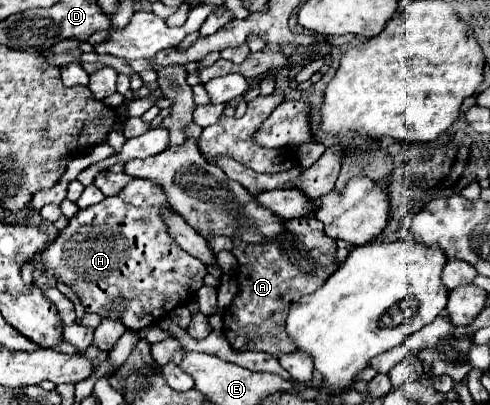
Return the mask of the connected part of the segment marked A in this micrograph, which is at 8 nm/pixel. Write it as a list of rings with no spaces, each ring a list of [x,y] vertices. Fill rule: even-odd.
[[[303,216],[285,220],[283,226],[283,234],[261,244],[247,244],[237,236],[231,238],[231,254],[239,264],[235,272],[239,294],[233,298],[231,306],[221,312],[221,318],[223,332],[237,352],[247,350],[247,346],[251,350],[269,352],[275,358],[279,358],[279,354],[293,352],[295,344],[285,332],[285,318],[291,304],[301,296],[319,290],[325,280],[339,268],[339,262],[335,258],[337,244],[325,234],[323,222],[313,216]]]

